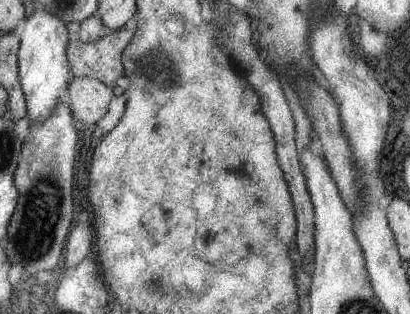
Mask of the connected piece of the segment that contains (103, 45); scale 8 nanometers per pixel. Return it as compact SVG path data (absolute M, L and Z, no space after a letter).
M120 30L108 33L98 42L84 43L75 36L68 44L68 62L76 78L94 78L102 84L116 86L116 80L122 76L122 50L134 38L135 32Z

